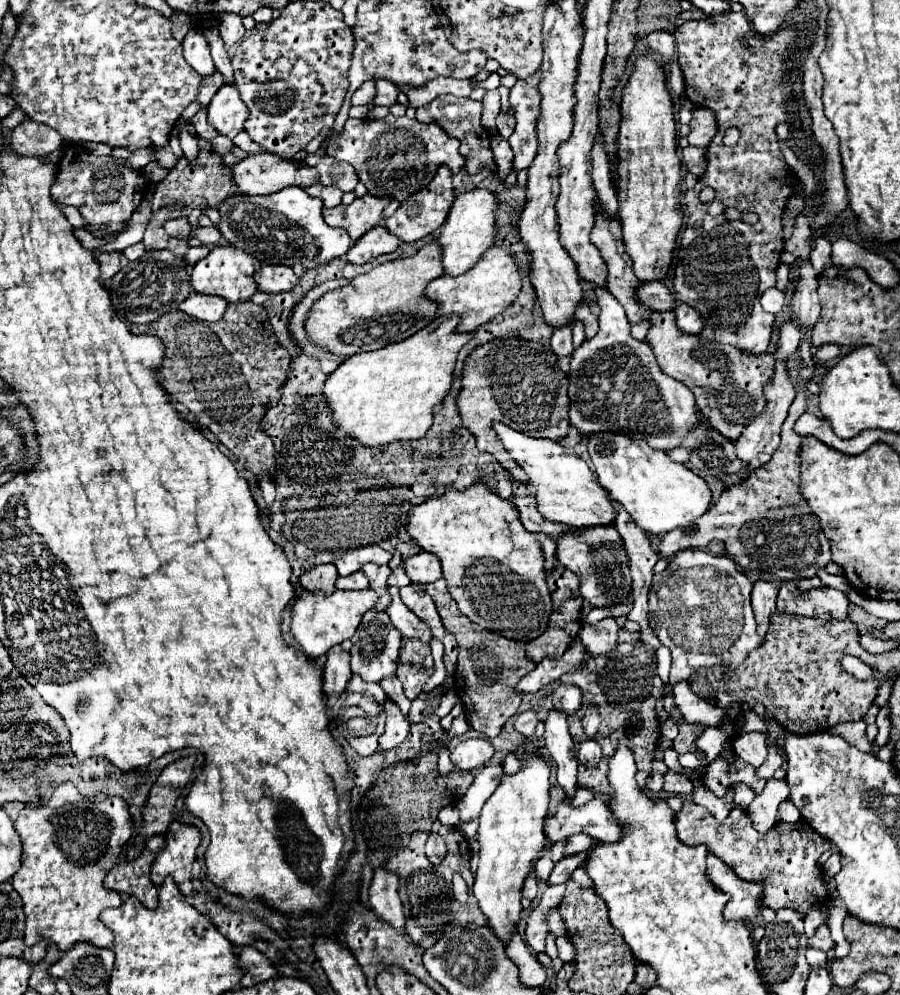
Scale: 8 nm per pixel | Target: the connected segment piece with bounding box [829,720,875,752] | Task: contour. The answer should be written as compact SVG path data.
M857 720L857 722L843 722L843 724L837 724L833 728L829 728L831 734L837 734L837 736L843 736L849 744L853 744L855 748L863 750L863 752L871 752L873 750L873 742L867 740L867 734L865 734L865 722L863 720Z

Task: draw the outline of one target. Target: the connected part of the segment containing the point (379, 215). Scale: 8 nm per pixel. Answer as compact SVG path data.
M361 196L355 198L349 206L335 206L335 208L325 208L323 218L329 226L341 226L349 232L351 240L361 238L369 228L377 226L383 220L383 210L391 198L377 198L377 196Z

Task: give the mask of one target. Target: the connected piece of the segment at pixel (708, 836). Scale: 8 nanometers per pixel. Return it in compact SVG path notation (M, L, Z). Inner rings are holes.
M685 802L683 808L675 812L675 826L683 844L705 844L707 850L729 864L729 868L733 868L739 878L755 882L763 880L763 906L773 910L797 908L805 916L815 902L823 902L827 896L817 860L825 850L831 848L831 842L817 834L805 820L797 824L777 822L771 830L761 834L753 828L747 812L735 806L727 820L707 826L707 822L701 820L701 808L697 804Z

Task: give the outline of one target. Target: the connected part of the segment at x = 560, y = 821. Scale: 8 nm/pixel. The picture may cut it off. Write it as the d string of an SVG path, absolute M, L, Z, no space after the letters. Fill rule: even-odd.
M595 794L593 800L579 808L569 806L569 802L563 802L545 826L545 836L551 842L567 840L571 834L579 832L603 842L615 842L621 836L619 824L607 810L605 796Z

